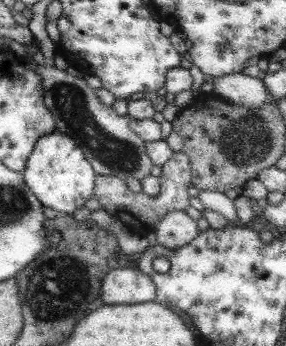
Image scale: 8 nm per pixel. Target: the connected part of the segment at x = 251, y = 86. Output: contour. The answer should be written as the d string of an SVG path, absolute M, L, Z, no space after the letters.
M242 73L225 74L225 77L213 78L213 93L224 98L231 105L259 109L267 103L268 97L261 77L253 78Z

